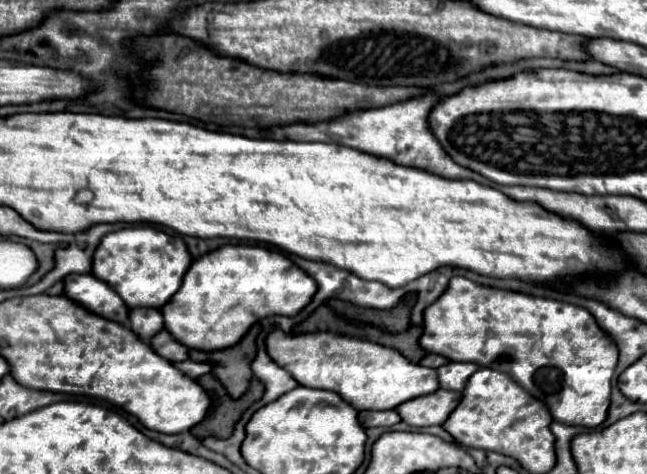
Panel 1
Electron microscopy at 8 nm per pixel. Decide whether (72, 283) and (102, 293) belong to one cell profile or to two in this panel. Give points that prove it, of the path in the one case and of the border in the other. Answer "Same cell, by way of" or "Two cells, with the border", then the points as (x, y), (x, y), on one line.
Same cell, by way of (101, 292)

